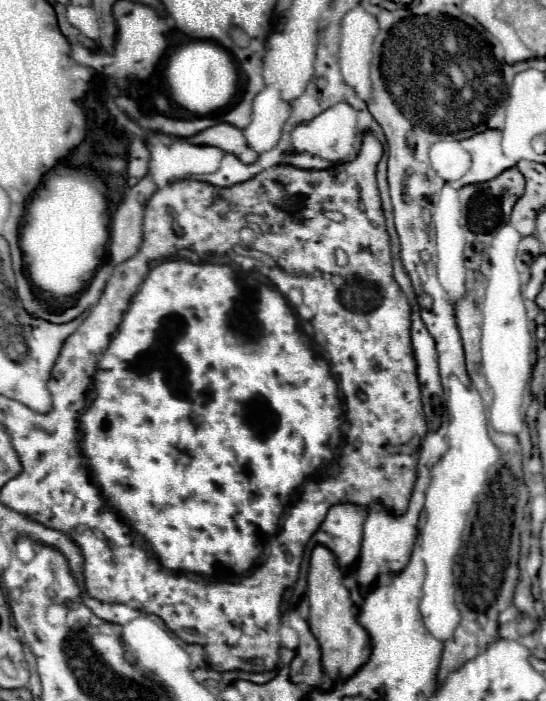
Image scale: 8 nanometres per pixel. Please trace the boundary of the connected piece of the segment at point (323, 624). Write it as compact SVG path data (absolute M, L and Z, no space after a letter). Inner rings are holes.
M316 544L310 554L308 572L308 598L310 598L310 628L322 648L322 666L334 682L350 678L372 654L368 632L358 622L358 608L350 600L350 592L344 586L344 570L338 566L336 556L326 546Z

